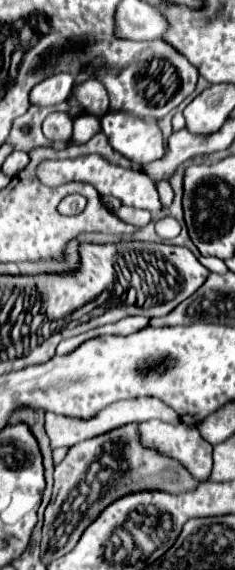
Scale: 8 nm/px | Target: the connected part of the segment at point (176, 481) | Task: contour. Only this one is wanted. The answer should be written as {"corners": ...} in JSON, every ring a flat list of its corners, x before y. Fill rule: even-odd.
{"corners":[[139,423,125,425,121,429,113,429,109,433,103,433,95,439,89,439,89,455,67,455,57,467,55,467,55,485,53,485,53,499,55,505,61,505,59,501,69,495,71,489,71,479,75,481,77,473,81,477,79,491,85,491,85,477,89,477,89,469,93,471,105,471,105,483,95,481,95,477,89,477,89,489,85,495,85,525,91,525,99,513,103,513,113,501,129,495,129,493,139,493,139,491,165,491,179,495,183,491,197,489,201,483,195,479,177,459,163,455,155,449,143,447,139,441]]}

